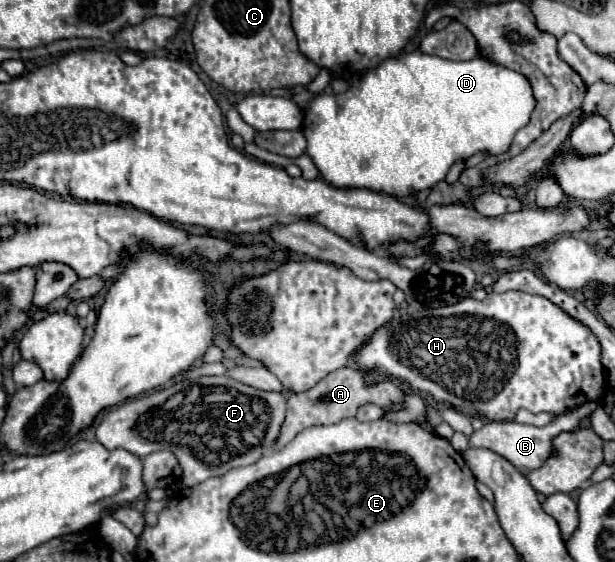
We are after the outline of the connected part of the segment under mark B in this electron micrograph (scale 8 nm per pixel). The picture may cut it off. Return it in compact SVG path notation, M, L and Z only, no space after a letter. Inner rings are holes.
M595 402L583 404L577 410L571 410L567 414L557 416L549 426L543 426L543 428L529 426L529 424L519 424L519 422L513 422L513 420L511 422L509 420L505 420L505 422L485 422L479 430L475 430L471 434L469 446L473 446L473 448L487 448L487 450L503 456L505 460L509 460L517 470L525 470L527 472L527 470L539 468L545 462L545 458L551 454L551 440L553 440L555 434L559 434L563 430L567 430L567 432L575 430L579 426L579 422L583 418L587 418L593 408L597 408Z

